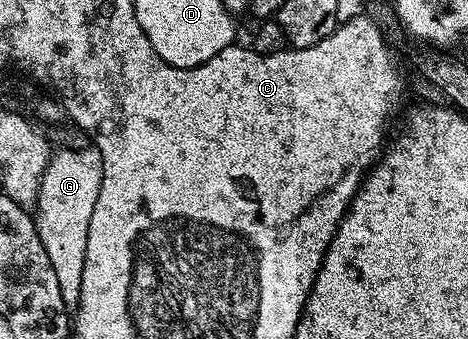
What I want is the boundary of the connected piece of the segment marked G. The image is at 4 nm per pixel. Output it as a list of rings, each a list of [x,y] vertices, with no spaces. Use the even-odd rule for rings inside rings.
[[[87,144],[76,150],[56,149],[39,182],[39,198],[33,207],[35,227],[41,236],[41,244],[45,244],[49,264],[53,264],[53,272],[57,272],[61,300],[65,300],[69,308],[79,304],[85,273],[85,244],[89,244],[89,220],[101,192],[102,179],[101,152],[94,145]]]

